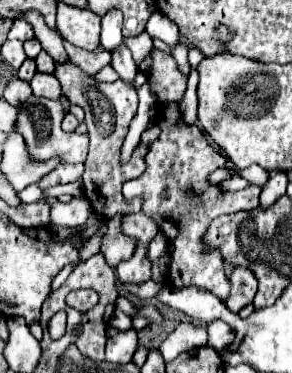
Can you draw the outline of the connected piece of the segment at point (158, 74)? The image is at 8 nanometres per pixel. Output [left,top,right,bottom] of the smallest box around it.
[151,49,187,101]

